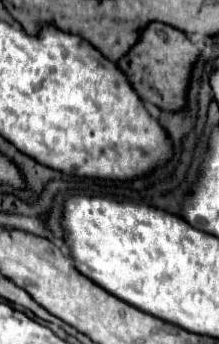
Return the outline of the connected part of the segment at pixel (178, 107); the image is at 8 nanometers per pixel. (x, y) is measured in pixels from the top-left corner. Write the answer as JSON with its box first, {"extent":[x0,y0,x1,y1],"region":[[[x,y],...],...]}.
{"extent":[118,23,198,113],"region":[[[150,23],[142,31],[140,41],[130,49],[130,53],[118,61],[118,67],[132,79],[134,89],[138,89],[142,99],[164,111],[176,113],[186,109],[186,91],[196,61],[198,49],[192,39],[166,23]]]}

